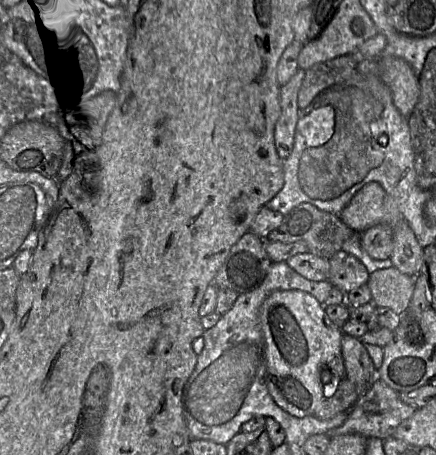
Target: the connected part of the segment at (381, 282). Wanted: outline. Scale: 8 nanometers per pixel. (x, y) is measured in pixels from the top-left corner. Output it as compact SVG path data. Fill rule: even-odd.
M391 266L369 274L367 285L375 306L389 308L400 315L409 306L415 277L404 274Z

